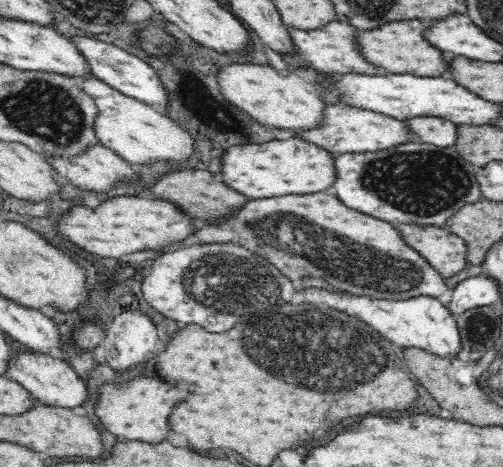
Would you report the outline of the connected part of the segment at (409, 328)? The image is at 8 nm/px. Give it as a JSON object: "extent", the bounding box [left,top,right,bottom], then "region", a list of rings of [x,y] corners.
{"extent":[305,289,465,359],"region":[[[307,289],[305,296],[309,303],[328,304],[331,308],[336,308],[349,316],[364,320],[383,338],[390,340],[395,348],[415,347],[433,353],[441,359],[465,357],[456,316],[441,298],[418,296],[396,301],[349,295],[349,293],[329,293],[325,289]]]}

